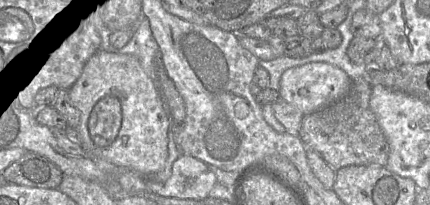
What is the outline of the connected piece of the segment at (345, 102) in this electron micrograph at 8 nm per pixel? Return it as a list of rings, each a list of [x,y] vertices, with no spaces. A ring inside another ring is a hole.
[[[365,74],[365,76],[363,78],[354,79],[352,81],[351,88],[350,88],[349,92],[344,97],[340,98],[339,100],[337,100],[333,103],[330,103],[329,105],[325,106],[324,108],[322,108],[318,111],[315,111],[313,113],[306,114],[303,116],[301,128],[298,133],[299,138],[302,140],[302,142],[304,143],[304,145],[306,146],[307,149],[311,149],[311,150],[317,152],[323,158],[323,160],[330,167],[332,167],[335,171],[342,167],[351,166],[351,165],[358,165],[358,166],[381,165],[381,166],[385,166],[387,163],[388,156],[389,156],[389,146],[388,146],[388,143],[387,143],[387,140],[385,138],[383,131],[377,122],[377,119],[376,119],[374,113],[370,109],[369,101],[370,101],[371,94],[372,94],[372,86],[366,80],[366,74]]]

